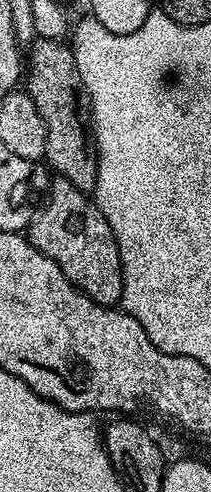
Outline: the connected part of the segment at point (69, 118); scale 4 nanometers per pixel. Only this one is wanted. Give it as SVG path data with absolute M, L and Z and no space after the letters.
M35 38L29 48L30 55L28 51L24 90L32 97L36 109L40 109L40 117L44 117L45 162L51 168L54 166L61 178L72 181L76 189L90 193L96 185L98 157L93 146L88 145L88 123L84 118L84 81L80 81L80 69L76 69L73 50L64 44L65 42L57 39Z

